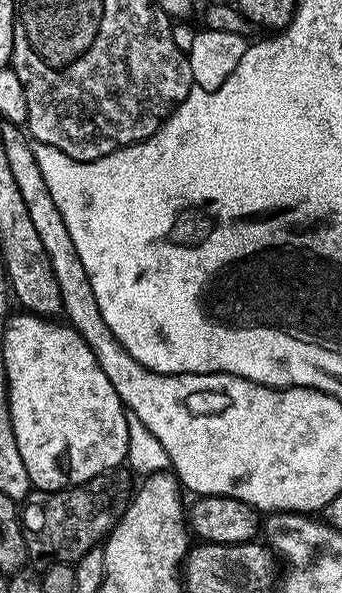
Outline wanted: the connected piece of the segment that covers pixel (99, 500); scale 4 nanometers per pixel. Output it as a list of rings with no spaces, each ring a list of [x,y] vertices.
[[[130,470],[106,471],[76,487],[63,491],[32,490],[21,503],[21,522],[28,556],[47,559],[51,563],[74,565],[85,553],[104,542],[105,536],[123,516],[133,494],[133,475]]]

